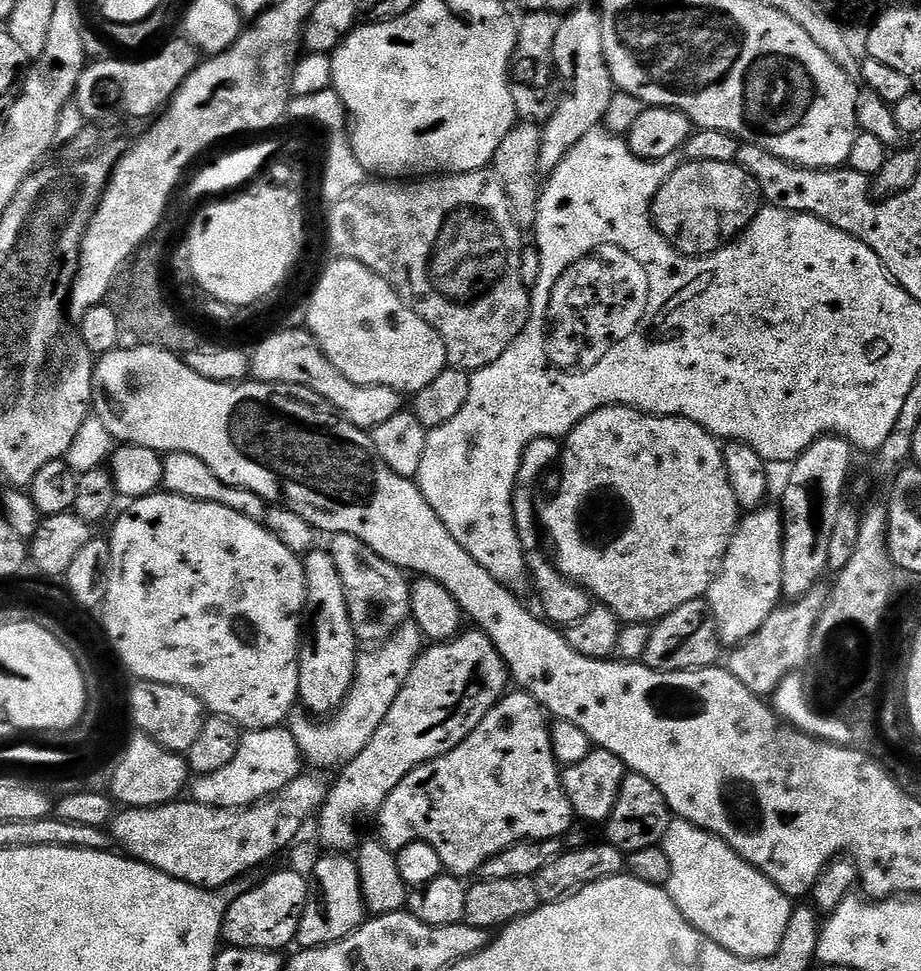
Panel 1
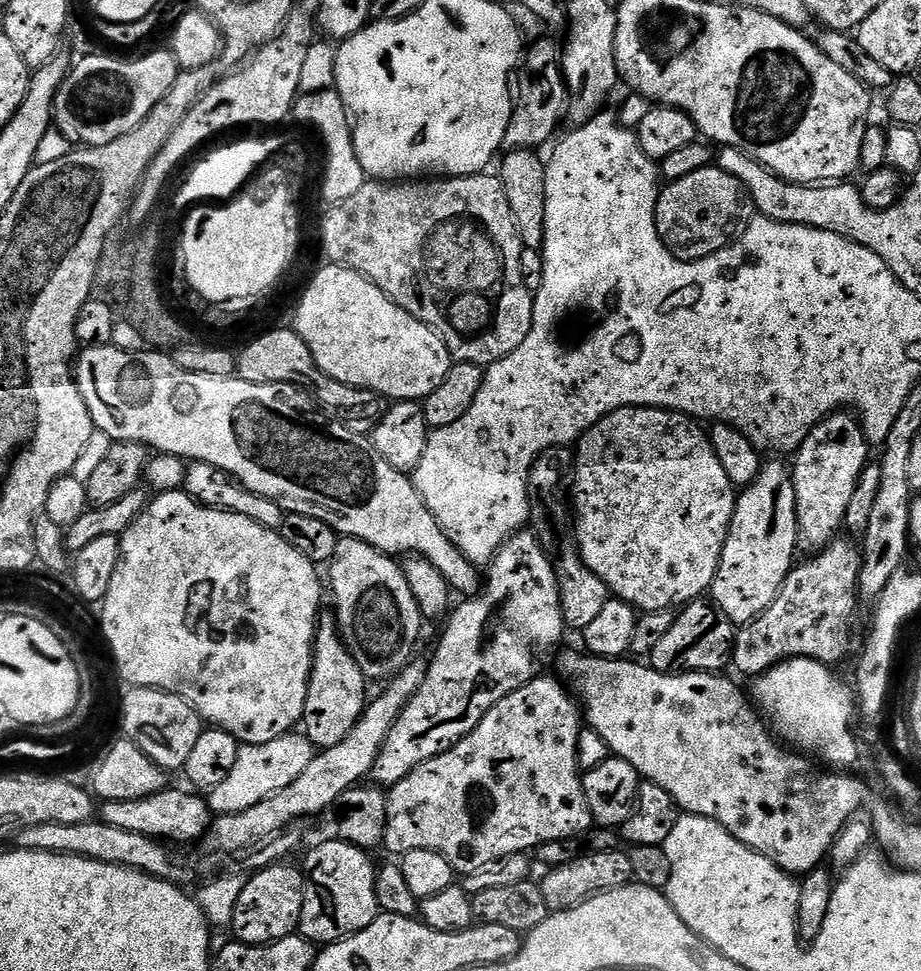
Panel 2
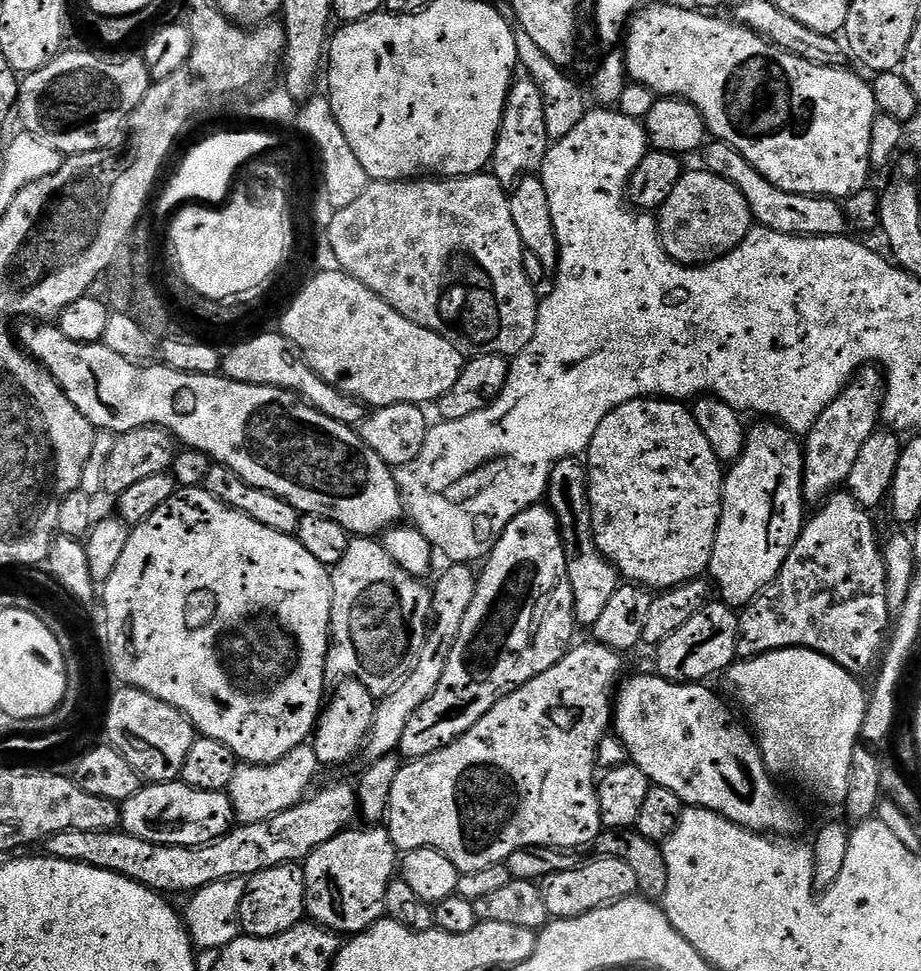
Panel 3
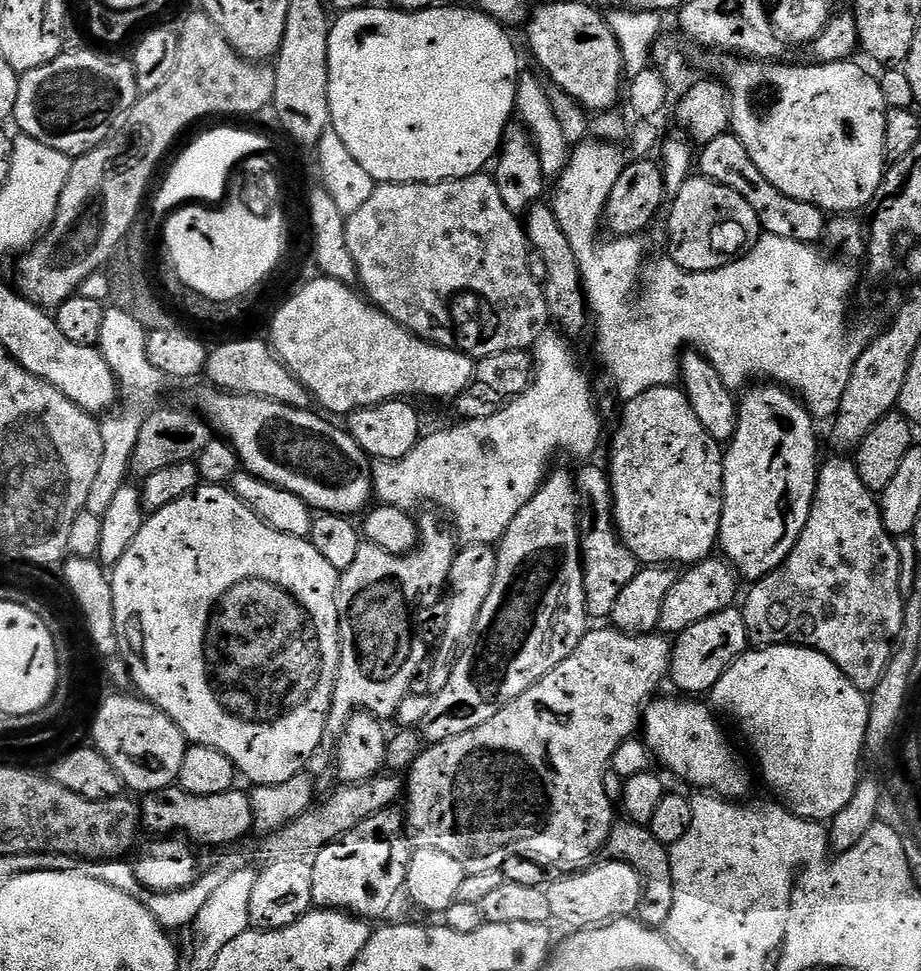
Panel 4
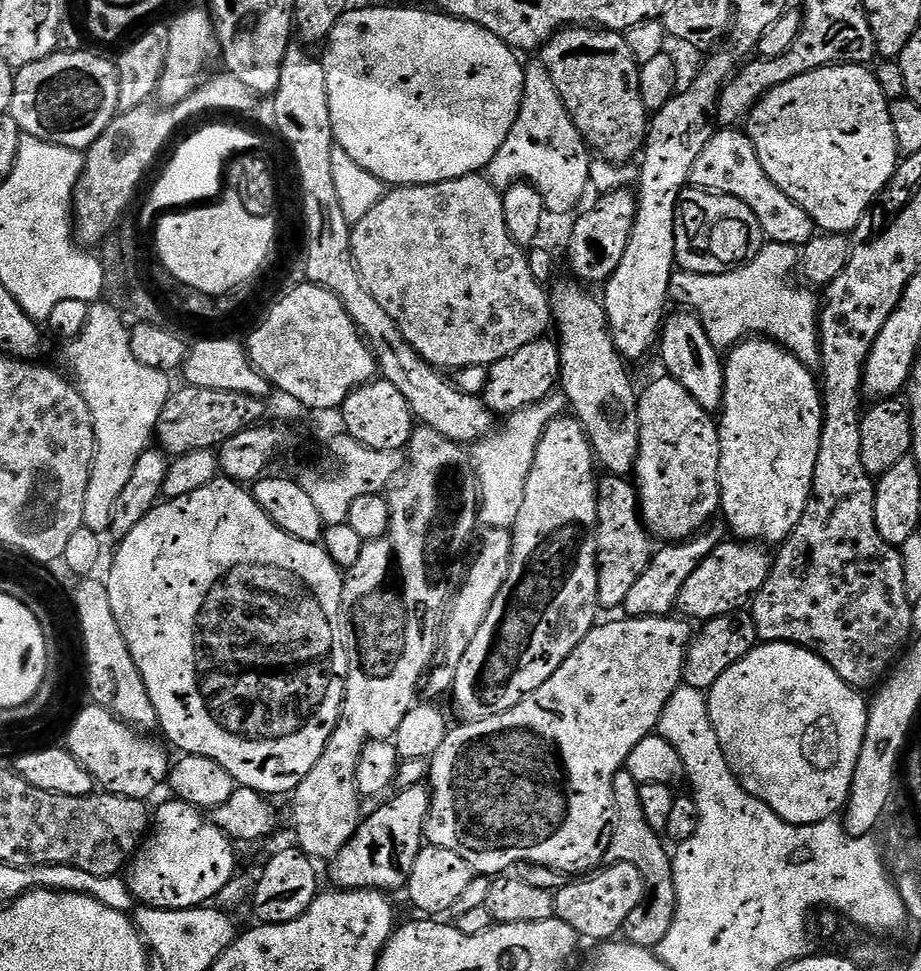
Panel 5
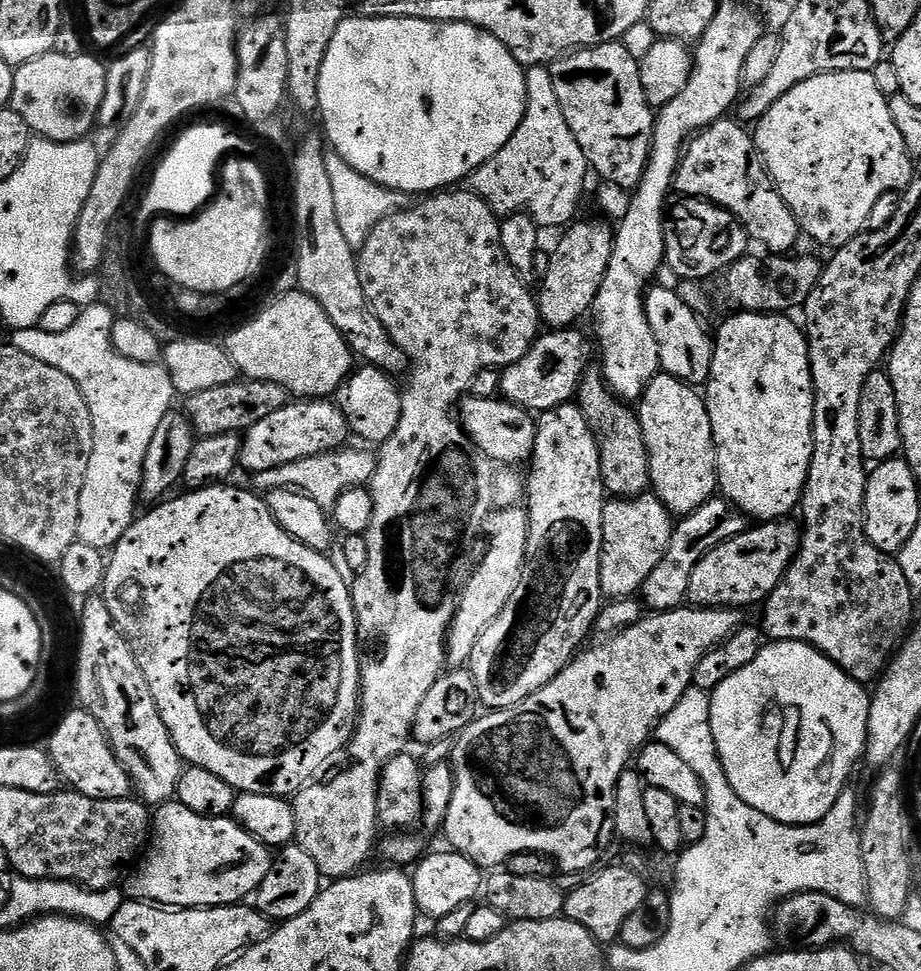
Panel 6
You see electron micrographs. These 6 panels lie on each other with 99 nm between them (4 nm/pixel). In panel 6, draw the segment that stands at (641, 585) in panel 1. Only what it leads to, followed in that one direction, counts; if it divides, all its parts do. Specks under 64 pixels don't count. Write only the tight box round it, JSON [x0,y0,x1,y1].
[638,374,718,518]

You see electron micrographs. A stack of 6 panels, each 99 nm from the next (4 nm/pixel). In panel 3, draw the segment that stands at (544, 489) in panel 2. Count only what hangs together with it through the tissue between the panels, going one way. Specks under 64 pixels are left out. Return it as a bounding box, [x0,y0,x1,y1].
[547,458,622,630]

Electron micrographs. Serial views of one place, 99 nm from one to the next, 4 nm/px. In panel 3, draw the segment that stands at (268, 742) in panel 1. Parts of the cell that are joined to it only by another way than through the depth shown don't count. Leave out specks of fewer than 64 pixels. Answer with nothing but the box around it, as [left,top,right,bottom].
[226,742,321,824]

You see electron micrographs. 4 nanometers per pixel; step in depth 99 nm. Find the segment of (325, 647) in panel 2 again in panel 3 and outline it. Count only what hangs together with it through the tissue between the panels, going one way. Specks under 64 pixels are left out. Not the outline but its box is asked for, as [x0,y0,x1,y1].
[310,678,378,769]

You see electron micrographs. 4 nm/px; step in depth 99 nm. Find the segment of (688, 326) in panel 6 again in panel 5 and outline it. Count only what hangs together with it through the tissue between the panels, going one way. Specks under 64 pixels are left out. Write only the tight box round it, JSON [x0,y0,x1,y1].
[658,311,724,414]

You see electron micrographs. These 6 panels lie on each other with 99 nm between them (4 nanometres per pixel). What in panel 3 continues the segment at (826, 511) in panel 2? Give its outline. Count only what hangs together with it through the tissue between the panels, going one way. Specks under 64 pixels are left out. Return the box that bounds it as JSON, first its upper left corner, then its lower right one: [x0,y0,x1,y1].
[804,367,886,506]

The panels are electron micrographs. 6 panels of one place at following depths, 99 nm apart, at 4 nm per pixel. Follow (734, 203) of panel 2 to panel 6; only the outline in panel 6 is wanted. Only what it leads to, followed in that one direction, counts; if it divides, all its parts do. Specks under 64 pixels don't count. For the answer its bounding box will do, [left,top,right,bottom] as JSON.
[666,198,750,282]

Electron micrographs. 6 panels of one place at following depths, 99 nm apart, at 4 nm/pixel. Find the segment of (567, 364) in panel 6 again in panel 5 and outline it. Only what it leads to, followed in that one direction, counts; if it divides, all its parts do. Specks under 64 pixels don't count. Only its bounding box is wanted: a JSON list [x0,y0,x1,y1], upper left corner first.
[482,338,560,418]

